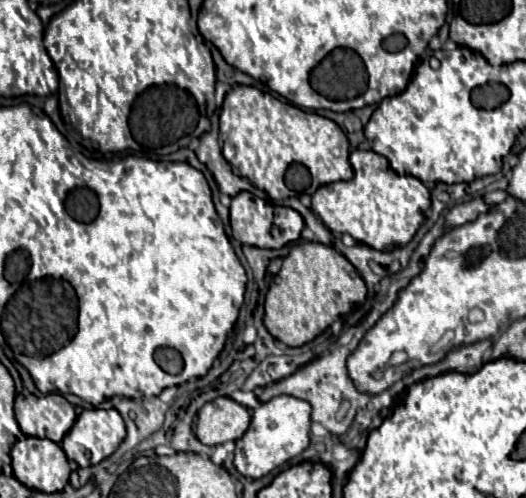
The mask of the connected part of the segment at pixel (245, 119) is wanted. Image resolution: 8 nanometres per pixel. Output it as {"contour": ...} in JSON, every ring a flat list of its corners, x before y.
{"contour":[[235,86,225,96,219,115,219,130,222,154,227,162,259,190,265,190,272,201,296,194,313,194,323,184,353,178,349,140,333,120,299,110,289,102,285,102,283,110,279,100,255,88]]}

